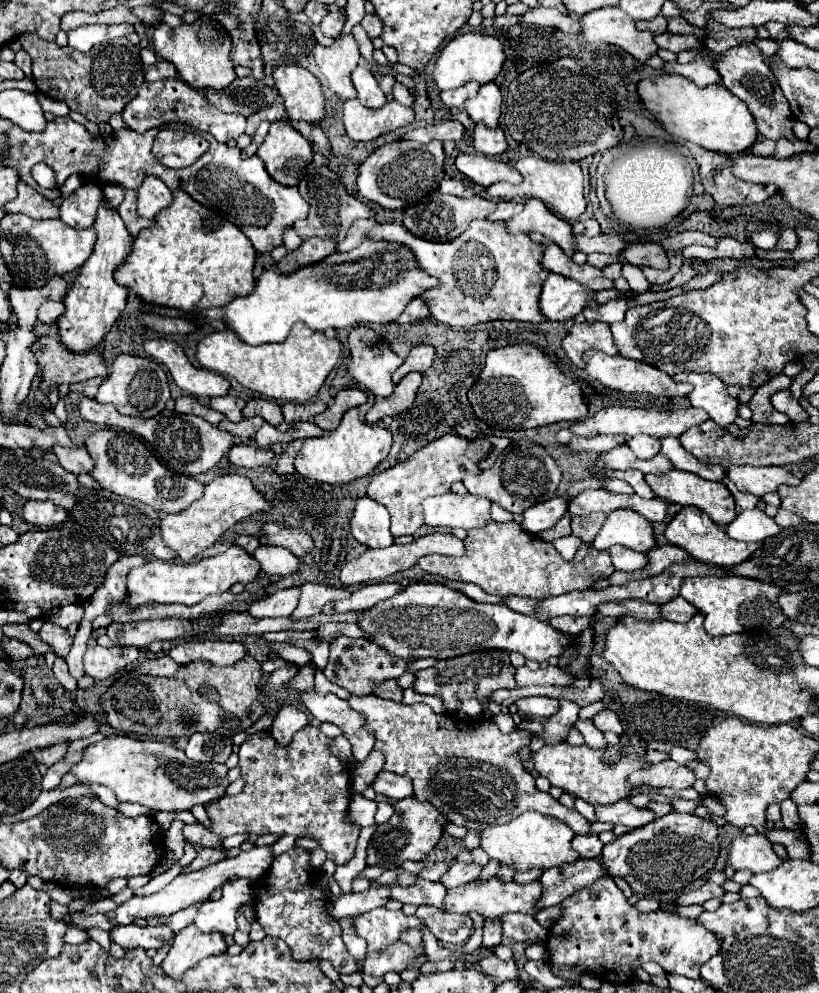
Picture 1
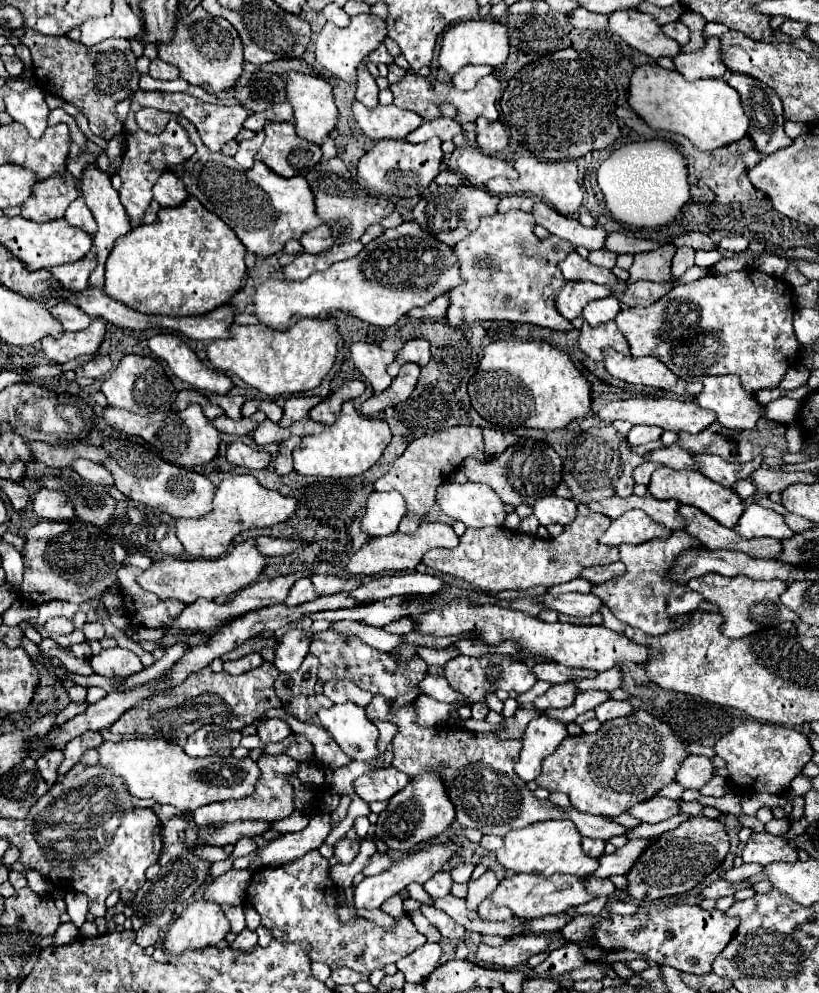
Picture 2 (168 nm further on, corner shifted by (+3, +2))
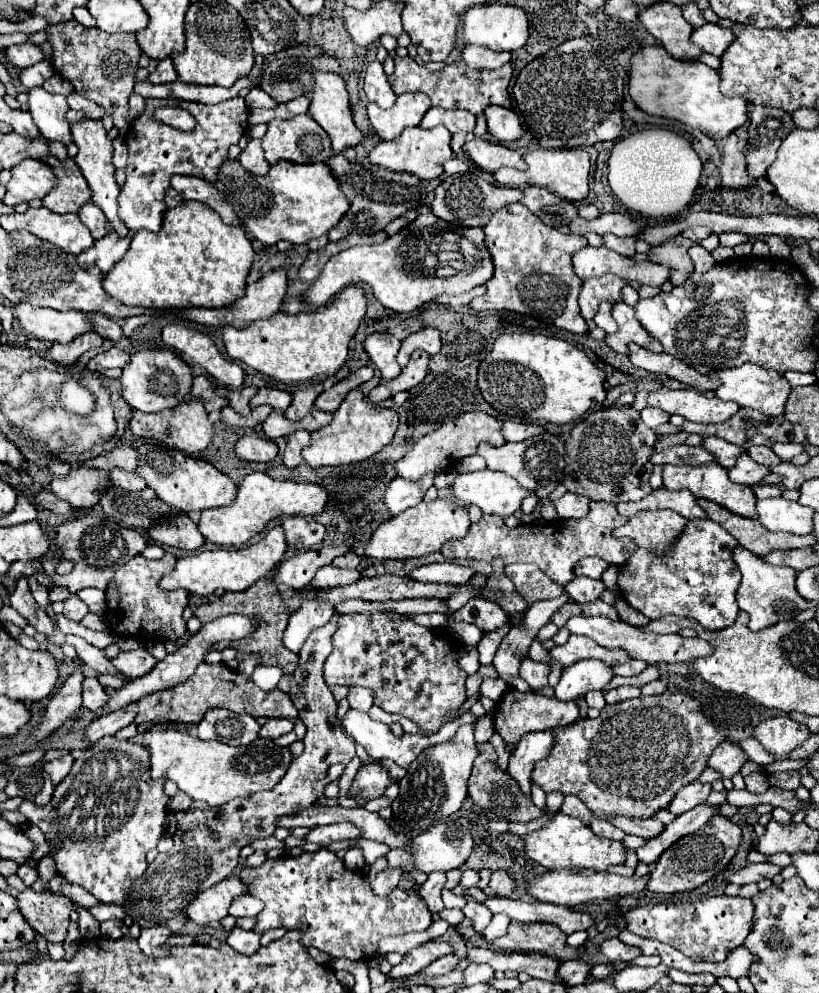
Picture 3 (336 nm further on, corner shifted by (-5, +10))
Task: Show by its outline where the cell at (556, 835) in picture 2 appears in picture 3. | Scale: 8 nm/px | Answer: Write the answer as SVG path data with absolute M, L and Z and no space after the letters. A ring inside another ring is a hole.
M556 812L540 830L528 832L522 836L524 840L524 852L526 856L548 868L548 870L560 870L560 868L590 868L596 872L608 870L612 864L624 864L624 846L622 842L612 842L604 838L596 838L596 834L586 826L580 818L566 816L562 812Z

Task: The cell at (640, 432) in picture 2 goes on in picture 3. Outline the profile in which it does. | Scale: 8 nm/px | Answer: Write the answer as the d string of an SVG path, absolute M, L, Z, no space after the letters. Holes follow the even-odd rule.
M644 408L642 412L642 422L648 426L648 428L658 428L660 424L666 424L670 420L670 414L668 412L660 412L656 408Z

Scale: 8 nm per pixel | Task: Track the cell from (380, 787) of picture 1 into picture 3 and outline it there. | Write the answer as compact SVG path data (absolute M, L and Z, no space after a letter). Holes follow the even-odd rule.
M366 764L358 770L358 774L354 776L350 794L362 802L380 798L384 794L384 790L394 784L394 780L390 778L388 770L380 764Z

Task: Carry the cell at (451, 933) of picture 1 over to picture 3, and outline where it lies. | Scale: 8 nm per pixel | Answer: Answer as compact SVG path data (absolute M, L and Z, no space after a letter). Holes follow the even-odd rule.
M442 910L440 912L440 918L442 920L446 920L450 926L458 926L458 924L462 924L462 920L464 920L464 914L462 914L462 910Z

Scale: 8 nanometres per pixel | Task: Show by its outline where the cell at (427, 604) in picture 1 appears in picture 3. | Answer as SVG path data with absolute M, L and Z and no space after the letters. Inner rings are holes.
M574 616L566 622L564 626L570 634L576 636L588 636L592 638L596 644L608 648L608 650L624 650L630 654L630 658L638 658L644 660L646 664L658 664L658 662L690 662L692 658L704 656L712 652L712 646L708 646L708 642L702 642L700 638L682 638L680 634L654 634L654 632L646 632L642 628L630 626L622 620L610 620L610 618L588 618L588 616Z

